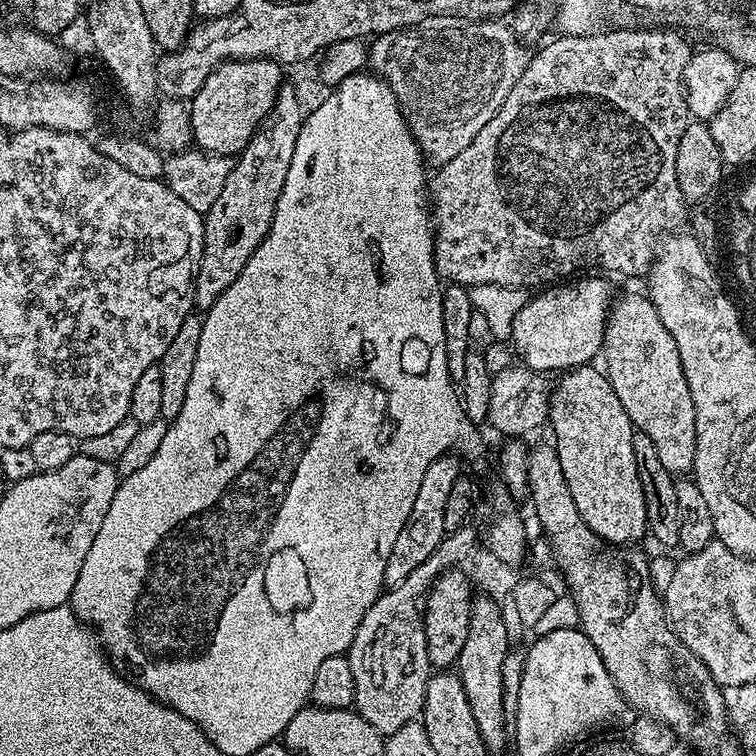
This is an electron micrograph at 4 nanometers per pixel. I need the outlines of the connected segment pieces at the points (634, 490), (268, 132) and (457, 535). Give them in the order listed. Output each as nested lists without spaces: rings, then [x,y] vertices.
[[[570,368],[555,381],[548,424],[552,428],[551,439],[558,462],[562,462],[562,474],[566,474],[566,486],[570,486],[570,498],[574,498],[578,514],[582,514],[582,522],[586,522],[586,526],[590,526],[605,545],[632,546],[648,532],[646,494],[642,494],[642,478],[638,478],[638,462],[634,458],[634,429],[622,402],[618,402],[618,394],[614,394],[614,386],[597,368]]]
[[[288,82],[281,83],[278,94],[274,98],[274,106],[262,118],[258,130],[248,140],[248,144],[235,157],[230,174],[226,178],[226,186],[222,186],[222,194],[210,206],[208,212],[203,213],[204,218],[204,249],[202,250],[202,262],[198,266],[198,278],[194,286],[196,295],[195,307],[207,310],[214,306],[214,302],[220,300],[223,292],[232,287],[234,278],[242,274],[242,266],[250,262],[254,250],[268,236],[268,231],[274,222],[274,210],[278,206],[278,198],[282,194],[282,186],[286,186],[286,174],[290,171],[290,158],[294,158],[294,146],[298,146],[298,134],[302,130],[306,119],[306,110],[300,105],[300,96],[296,88]]]
[[[472,526],[447,533],[434,554],[430,554],[430,558],[426,558],[422,566],[410,570],[410,575],[403,580],[402,586],[381,591],[374,606],[366,610],[354,634],[354,642],[346,653],[350,670],[354,670],[354,710],[385,738],[407,723],[415,721],[424,710],[430,675],[423,613],[428,591],[446,569],[463,565],[463,560],[475,548],[476,532]]]

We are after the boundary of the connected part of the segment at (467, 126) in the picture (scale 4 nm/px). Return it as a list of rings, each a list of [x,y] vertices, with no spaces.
[[[431,16],[409,28],[399,28],[375,37],[368,49],[367,67],[392,87],[396,101],[400,104],[402,114],[406,118],[409,130],[418,142],[420,151],[431,163],[433,160],[433,165],[439,166],[450,162],[450,158],[456,157],[457,154],[462,154],[462,150],[466,150],[466,146],[470,146],[470,142],[474,142],[478,130],[482,130],[482,126],[486,126],[486,122],[490,122],[490,118],[494,118],[494,114],[498,114],[498,110],[506,102],[506,94],[510,94],[510,90],[514,90],[514,82],[518,82],[518,78],[522,78],[530,59],[530,52],[527,52],[520,44],[523,43],[513,34],[511,27],[503,19],[463,20],[457,16]]]

